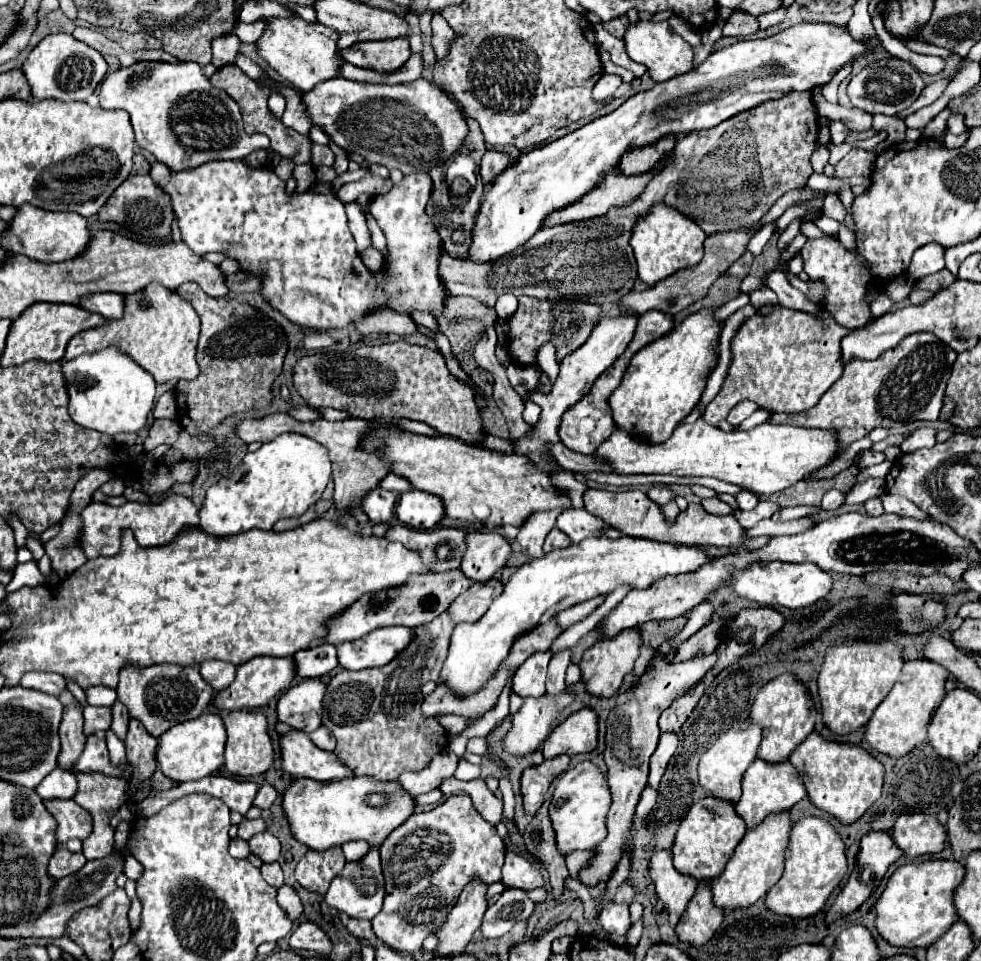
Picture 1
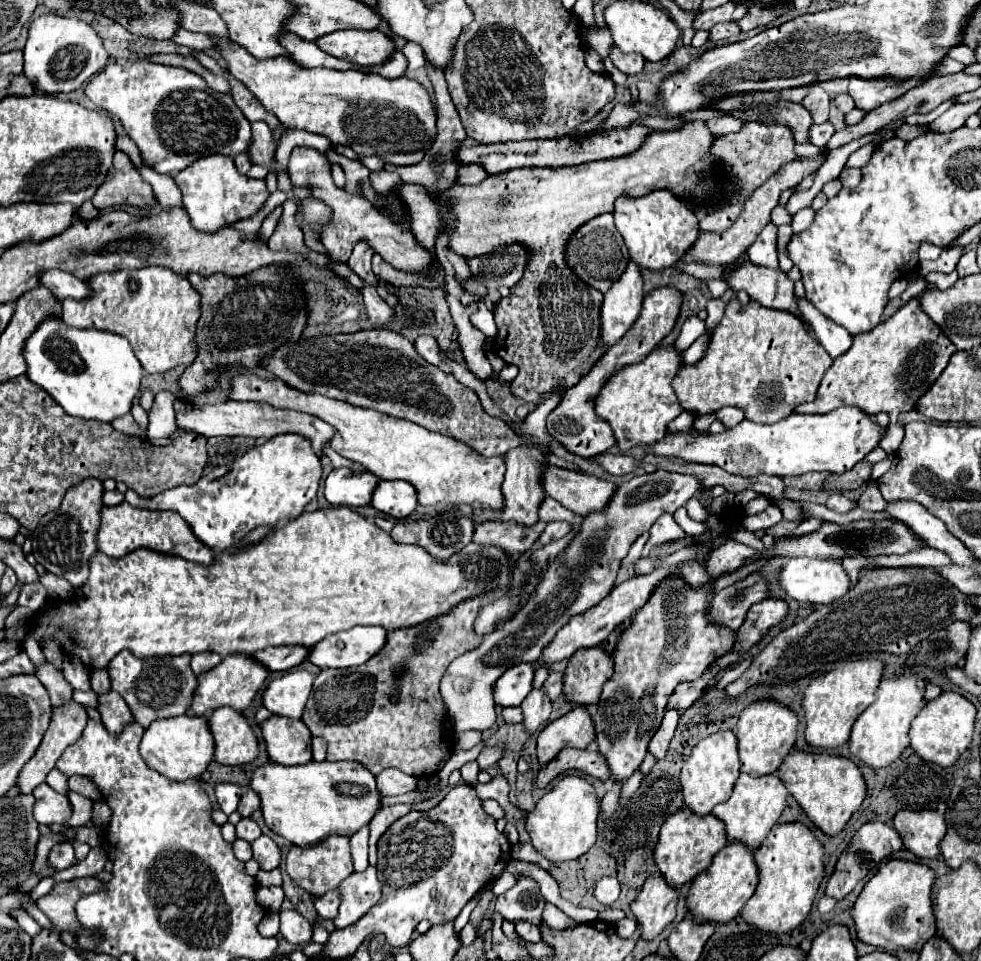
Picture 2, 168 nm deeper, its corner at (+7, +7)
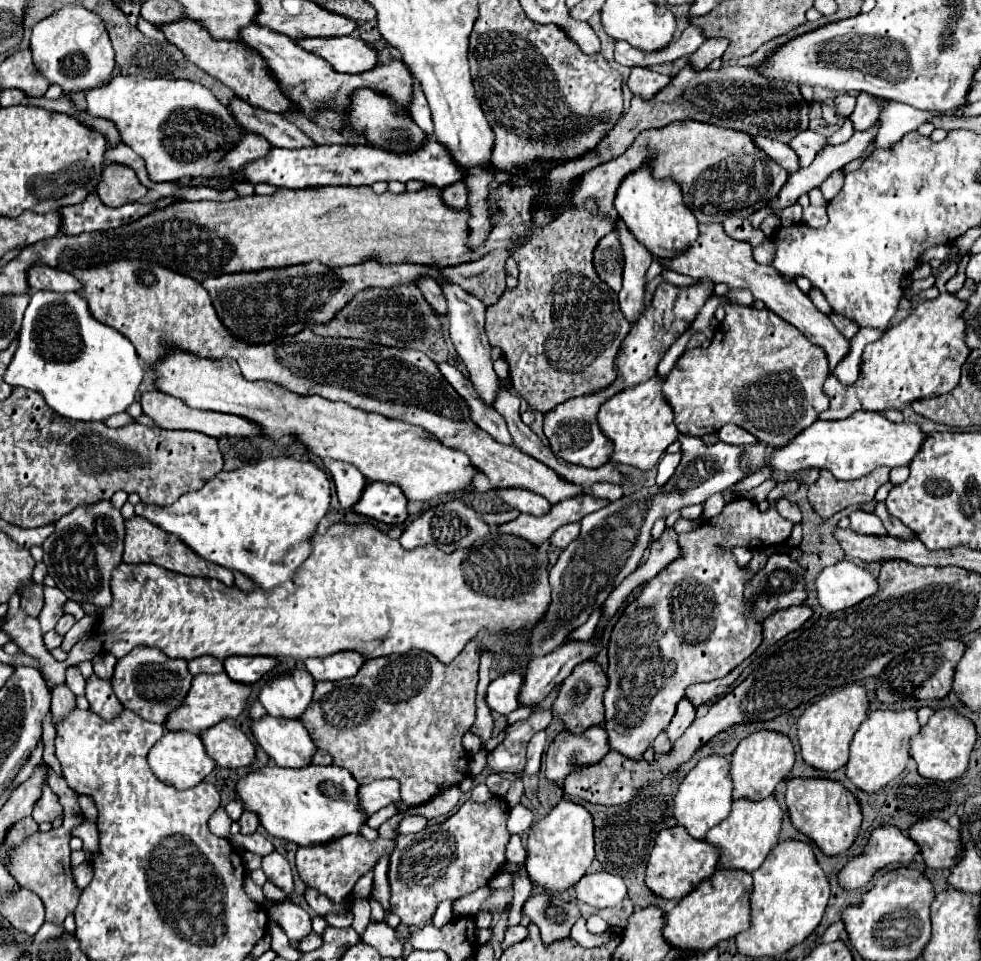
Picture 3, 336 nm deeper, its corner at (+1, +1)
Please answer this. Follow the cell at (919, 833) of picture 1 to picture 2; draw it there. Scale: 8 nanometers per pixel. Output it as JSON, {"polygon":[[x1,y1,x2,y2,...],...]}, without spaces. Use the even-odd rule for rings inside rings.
{"polygon":[[931,809,897,811,893,827,899,831,905,849,921,859,939,855,939,841,945,837,945,819]]}

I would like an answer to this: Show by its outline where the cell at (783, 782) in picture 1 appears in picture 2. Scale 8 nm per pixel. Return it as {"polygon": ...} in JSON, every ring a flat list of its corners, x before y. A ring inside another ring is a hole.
{"polygon":[[741,773,729,801,717,805,713,809,713,815,725,823,725,831,729,839,745,841,749,847,759,847,763,839,769,835,769,831,773,829,773,825,779,821,787,797,789,793,783,781,779,781,775,773,763,777,751,777,747,773]]}

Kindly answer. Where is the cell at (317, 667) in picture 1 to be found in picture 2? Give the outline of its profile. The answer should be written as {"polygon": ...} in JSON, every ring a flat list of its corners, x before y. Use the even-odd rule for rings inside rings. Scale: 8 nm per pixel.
{"polygon":[[269,647,255,653,255,659,271,671,289,671,307,659,305,647]]}

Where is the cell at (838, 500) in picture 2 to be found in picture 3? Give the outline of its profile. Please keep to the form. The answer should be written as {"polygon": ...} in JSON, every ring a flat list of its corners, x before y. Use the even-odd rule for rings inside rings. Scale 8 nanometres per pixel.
{"polygon":[[853,511,849,515,851,519,851,529,855,533,861,533,861,535,875,535,875,537,887,537,885,533,885,527,881,525,881,519,875,515,875,513,867,513,867,511]]}

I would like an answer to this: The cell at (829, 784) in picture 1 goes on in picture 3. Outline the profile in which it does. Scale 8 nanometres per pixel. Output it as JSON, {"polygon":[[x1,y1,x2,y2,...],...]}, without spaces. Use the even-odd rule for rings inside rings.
{"polygon":[[789,779,785,801,793,827,813,839,825,855,839,855,853,845,861,827,861,809,857,799,841,783,829,779]]}

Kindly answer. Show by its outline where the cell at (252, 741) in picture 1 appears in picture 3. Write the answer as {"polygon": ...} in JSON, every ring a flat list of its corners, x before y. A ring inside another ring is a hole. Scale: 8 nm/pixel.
{"polygon":[[219,721,217,725,203,729,199,737,217,767,239,769,251,765,255,759,255,747,249,737,227,721]]}

